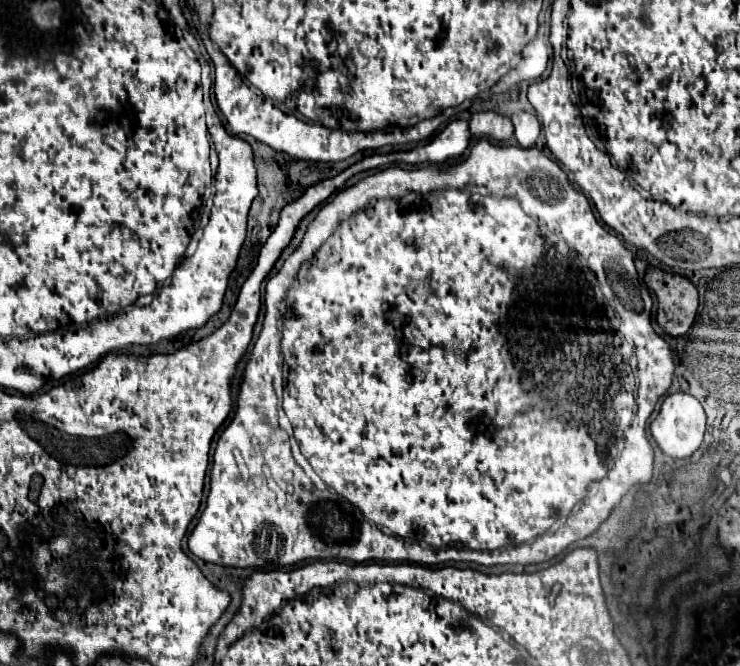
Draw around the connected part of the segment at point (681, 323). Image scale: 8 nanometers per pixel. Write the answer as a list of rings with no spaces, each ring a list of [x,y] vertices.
[[[650,267],[644,277],[658,297],[656,323],[672,337],[686,335],[698,311],[698,291],[682,275]]]

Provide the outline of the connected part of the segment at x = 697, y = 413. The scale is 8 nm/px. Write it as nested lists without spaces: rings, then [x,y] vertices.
[[[672,393],[664,399],[660,413],[650,425],[650,431],[664,455],[672,459],[686,459],[700,447],[704,437],[704,427],[706,427],[706,415],[700,401],[688,393]]]

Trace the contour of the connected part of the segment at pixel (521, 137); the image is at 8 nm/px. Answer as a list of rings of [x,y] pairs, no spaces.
[[[516,113],[512,115],[512,125],[514,125],[514,135],[520,143],[520,147],[532,147],[540,135],[540,123],[534,115],[530,113]]]

